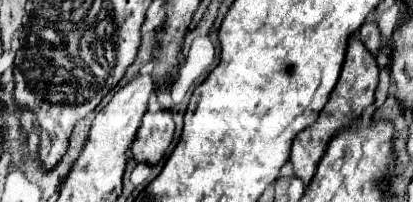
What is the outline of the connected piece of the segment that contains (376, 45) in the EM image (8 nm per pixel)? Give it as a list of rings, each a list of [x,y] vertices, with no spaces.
[[[366,22],[360,32],[358,32],[358,38],[364,42],[364,46],[372,52],[372,56],[378,56],[380,52],[380,30],[374,22]]]

